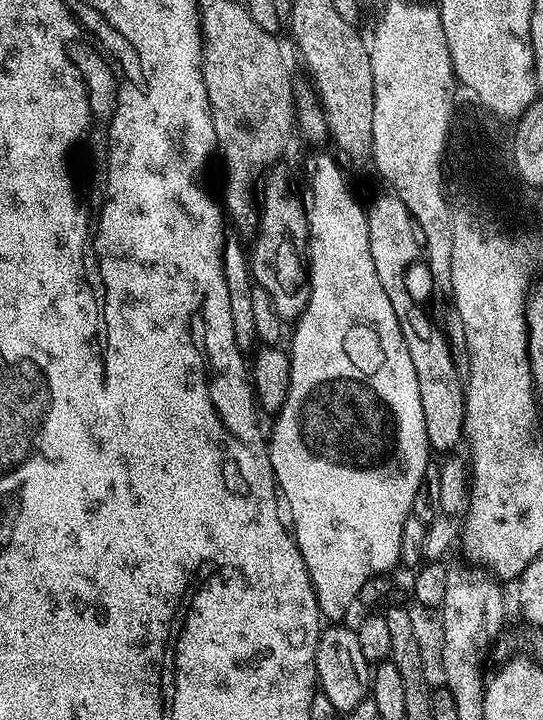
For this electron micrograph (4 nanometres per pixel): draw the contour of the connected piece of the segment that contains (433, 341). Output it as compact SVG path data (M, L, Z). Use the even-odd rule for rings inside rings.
M395 198L376 200L367 205L370 258L374 262L374 274L390 298L390 306L397 315L406 350L410 350L410 362L414 362L414 374L418 374L418 394L422 394L422 418L426 418L426 438L433 453L448 454L464 436L464 390L461 369L457 368L448 346L448 337L443 327L432 325L432 320L423 312L421 305L410 298L406 290L406 278L412 263L422 256L422 241L415 219L409 210Z

